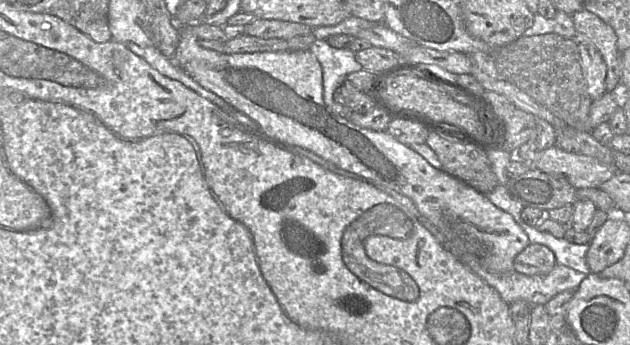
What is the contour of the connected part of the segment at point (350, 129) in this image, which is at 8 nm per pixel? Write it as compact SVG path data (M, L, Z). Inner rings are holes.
M185 26L179 28L179 43L172 61L202 87L250 118L263 137L279 145L306 149L345 171L349 176L371 183L387 193L395 192L408 197L420 215L420 223L447 252L469 269L470 263L478 263L491 273L512 272L516 256L530 244L526 233L514 218L496 207L486 195L434 168L422 156L386 131L362 128L332 113L323 100L322 66L310 49L226 54L202 47L193 33L193 28Z

